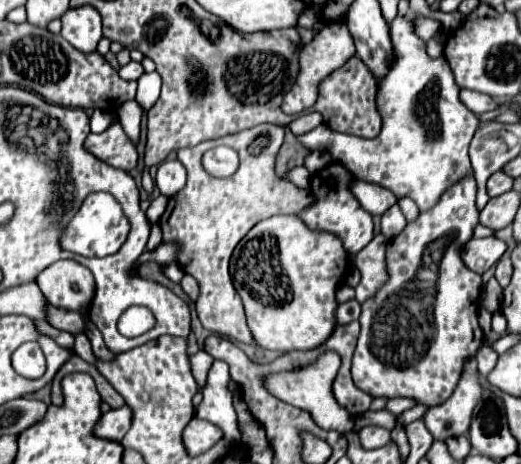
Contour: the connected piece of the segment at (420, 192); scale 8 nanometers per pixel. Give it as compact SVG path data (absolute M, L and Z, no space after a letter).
M396 18L394 24L390 24L390 36L394 44L394 64L382 80L376 96L376 106L382 116L382 132L374 140L362 140L358 136L348 136L348 134L338 134L330 132L324 124L318 128L296 136L298 142L302 142L308 150L328 150L334 162L340 162L344 168L350 170L350 174L358 180L380 184L384 188L390 188L398 198L408 196L412 198L420 210L430 210L442 196L442 192L458 182L462 176L472 172L470 168L470 158L468 158L468 146L470 140L478 128L478 118L472 114L458 98L460 88L454 82L452 70L446 62L446 58L436 58L432 60L426 54L424 42L414 34L412 20L410 18Z

